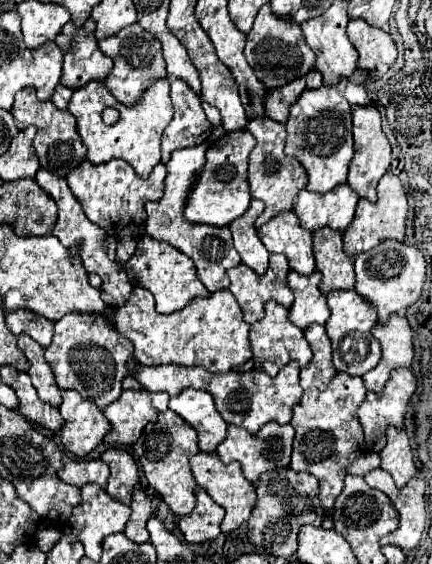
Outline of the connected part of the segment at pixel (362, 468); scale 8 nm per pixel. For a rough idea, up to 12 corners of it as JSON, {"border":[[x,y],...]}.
{"border":[[365,452],[349,464],[349,474],[365,476],[379,468],[377,452]]}

